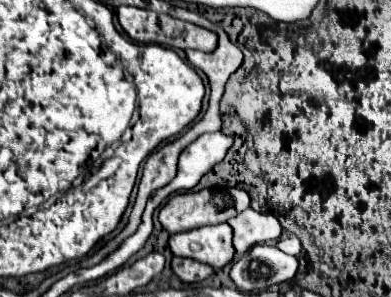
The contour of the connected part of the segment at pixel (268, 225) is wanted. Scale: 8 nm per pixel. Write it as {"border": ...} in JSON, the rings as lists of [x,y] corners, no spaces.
{"border":[[[253,209],[241,211],[227,223],[233,227],[233,245],[239,255],[245,255],[253,245],[277,241],[283,233],[283,227],[275,215]]]}

